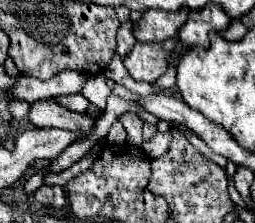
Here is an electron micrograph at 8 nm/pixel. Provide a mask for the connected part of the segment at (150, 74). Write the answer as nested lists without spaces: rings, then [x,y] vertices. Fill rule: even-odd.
[[[168,40],[162,44],[136,42],[134,50],[130,54],[126,54],[124,66],[134,80],[156,82],[166,72],[168,54],[170,54],[172,46],[174,46],[174,40]]]

